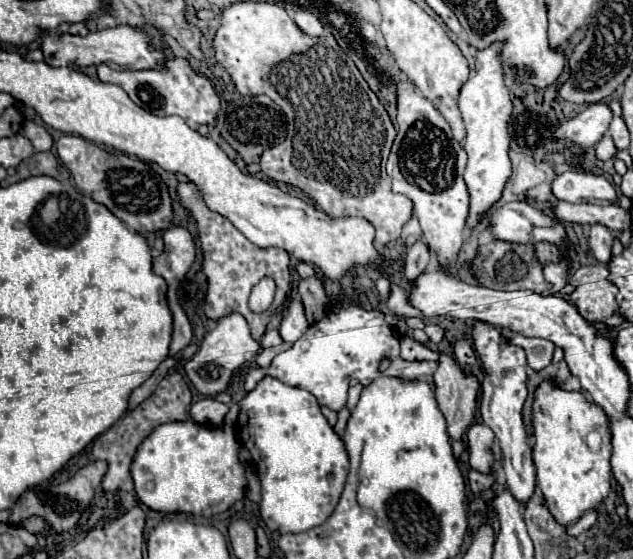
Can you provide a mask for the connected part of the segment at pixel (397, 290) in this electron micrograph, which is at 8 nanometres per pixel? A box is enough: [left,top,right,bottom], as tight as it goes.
[380,283,418,319]

